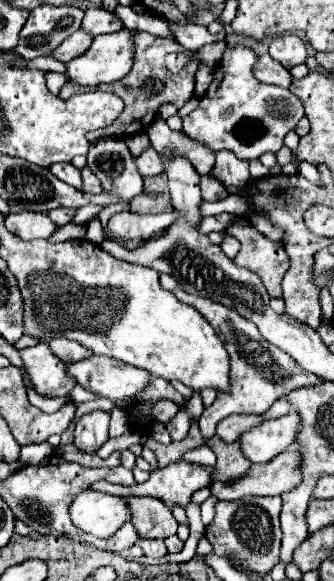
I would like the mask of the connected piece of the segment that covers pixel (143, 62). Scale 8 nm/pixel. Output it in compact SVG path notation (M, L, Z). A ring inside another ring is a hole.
M136 31L136 51L134 51L132 71L116 83L108 83L108 85L98 87L102 91L108 91L108 93L114 93L114 95L122 97L124 111L108 128L89 132L86 135L88 141L92 143L100 137L128 137L128 135L146 131L156 121L158 107L162 103L172 103L180 109L194 95L194 73L198 69L198 63L200 61L198 61L196 51L184 49L172 37L156 37L156 35L148 35L144 31ZM168 53L186 53L188 55L188 67L184 67L184 71L180 71L178 75L170 73L166 69L166 63L164 63L164 57Z

